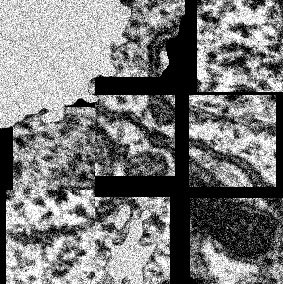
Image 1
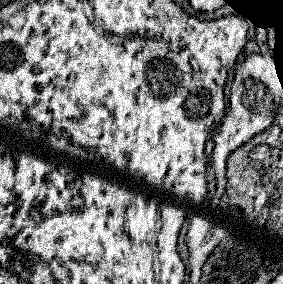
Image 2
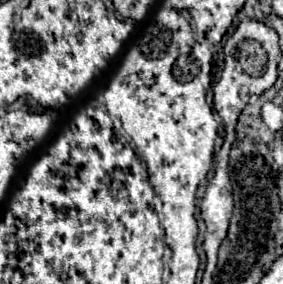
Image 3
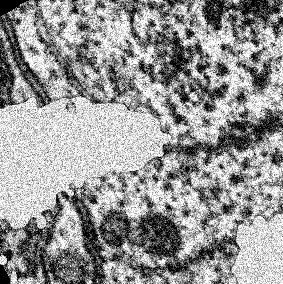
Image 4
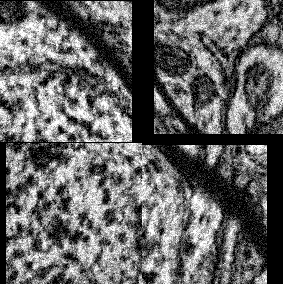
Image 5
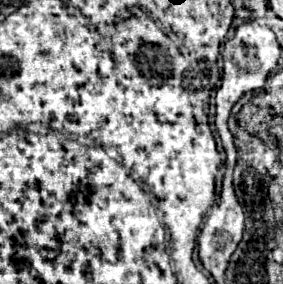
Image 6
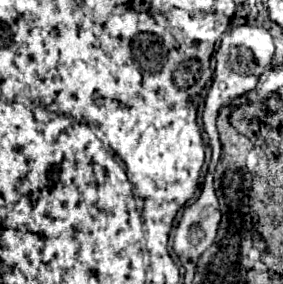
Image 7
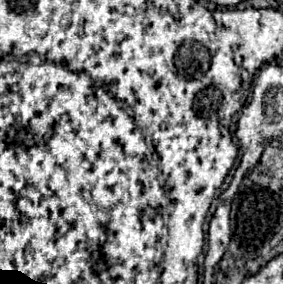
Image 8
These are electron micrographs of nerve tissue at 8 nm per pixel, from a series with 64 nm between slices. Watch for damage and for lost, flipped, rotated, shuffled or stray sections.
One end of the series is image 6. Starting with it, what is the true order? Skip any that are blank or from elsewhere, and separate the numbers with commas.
6, 7, 2, 4, 3, 1, 5, 8

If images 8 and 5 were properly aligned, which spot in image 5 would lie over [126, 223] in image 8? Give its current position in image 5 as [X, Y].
[146, 207]

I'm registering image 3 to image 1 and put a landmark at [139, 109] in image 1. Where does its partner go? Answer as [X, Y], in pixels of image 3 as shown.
[197, 94]

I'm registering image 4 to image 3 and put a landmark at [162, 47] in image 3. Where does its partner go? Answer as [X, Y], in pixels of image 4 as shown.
[146, 233]

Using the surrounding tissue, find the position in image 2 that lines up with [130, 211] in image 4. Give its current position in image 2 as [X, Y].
[174, 111]

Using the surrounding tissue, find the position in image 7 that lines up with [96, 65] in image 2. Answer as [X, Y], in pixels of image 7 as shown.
[83, 41]

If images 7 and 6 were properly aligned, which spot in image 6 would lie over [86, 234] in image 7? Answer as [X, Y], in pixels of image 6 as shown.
[114, 250]

